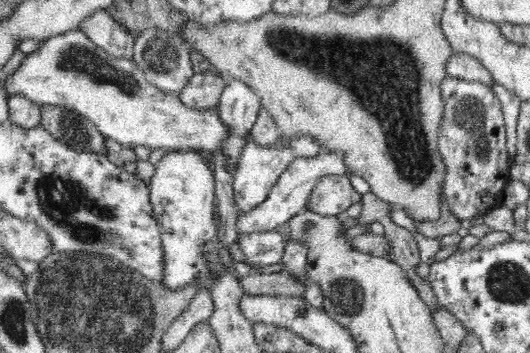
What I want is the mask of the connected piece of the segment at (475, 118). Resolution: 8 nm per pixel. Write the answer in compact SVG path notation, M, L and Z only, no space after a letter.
M447 76L440 86L444 113L436 143L444 160L444 201L460 221L470 221L502 203L501 193L488 191L498 191L498 181L506 184L510 179L502 108L491 87L483 83Z

